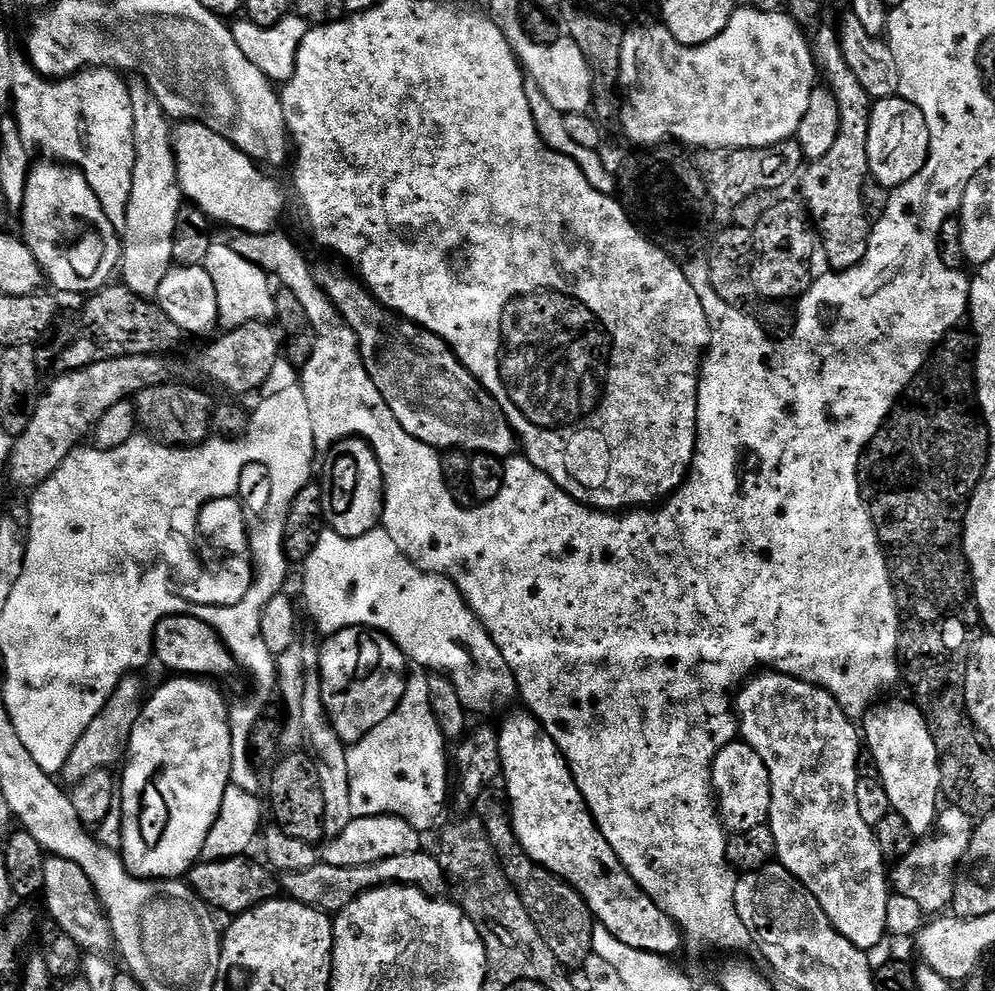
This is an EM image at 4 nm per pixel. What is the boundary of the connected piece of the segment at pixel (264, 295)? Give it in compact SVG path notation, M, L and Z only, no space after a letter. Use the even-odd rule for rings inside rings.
M219 242L209 243L208 252L204 256L202 266L210 274L210 278L214 282L214 290L218 294L218 321L221 329L237 328L240 324L251 324L253 322L268 322L275 317L273 285L268 285L270 281L269 273L262 271L258 266L254 266L254 262L246 262L246 258L242 258L242 254L234 254L234 250L230 250L230 246Z

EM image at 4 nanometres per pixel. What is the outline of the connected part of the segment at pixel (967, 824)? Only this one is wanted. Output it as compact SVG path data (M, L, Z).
M951 806L939 813L934 831L927 838L921 839L910 850L910 854L895 861L890 872L890 884L895 895L911 898L922 906L925 914L940 914L951 905L956 881L956 869L960 866L974 827L973 817Z

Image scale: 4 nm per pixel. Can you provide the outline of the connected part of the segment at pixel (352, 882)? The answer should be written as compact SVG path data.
M427 850L382 858L382 862L370 862L366 866L330 866L318 862L308 870L286 872L282 876L282 892L287 899L329 914L340 912L350 906L356 896L361 896L371 888L380 888L383 884L404 884L408 888L422 890L428 896L440 898L448 888L448 879L444 876L439 859L433 853L431 856Z

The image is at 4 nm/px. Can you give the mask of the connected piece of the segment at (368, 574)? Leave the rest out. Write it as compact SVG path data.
M377 526L373 532L367 532L358 538L339 536L338 533L331 530L321 531L314 550L308 559L303 561L302 568L304 568L304 604L312 611L313 622L324 631L324 634L340 632L344 628L377 628L380 632L387 634L404 651L405 657L413 665L427 668L433 673L448 677L448 681L455 686L462 698L462 706L468 709L469 713L488 712L491 708L505 707L504 709L507 709L509 707L507 704L512 699L514 701L517 699L516 679L506 662L506 658L502 658L502 650L498 650L498 646L494 646L487 628L472 613L472 607L465 602L464 595L456 589L455 582L446 576L437 576L435 572L424 572L417 564L410 562L410 558L406 558L406 554L402 554L402 550L398 550L398 546L394 546L394 538L390 538L390 534L385 532L383 527Z

